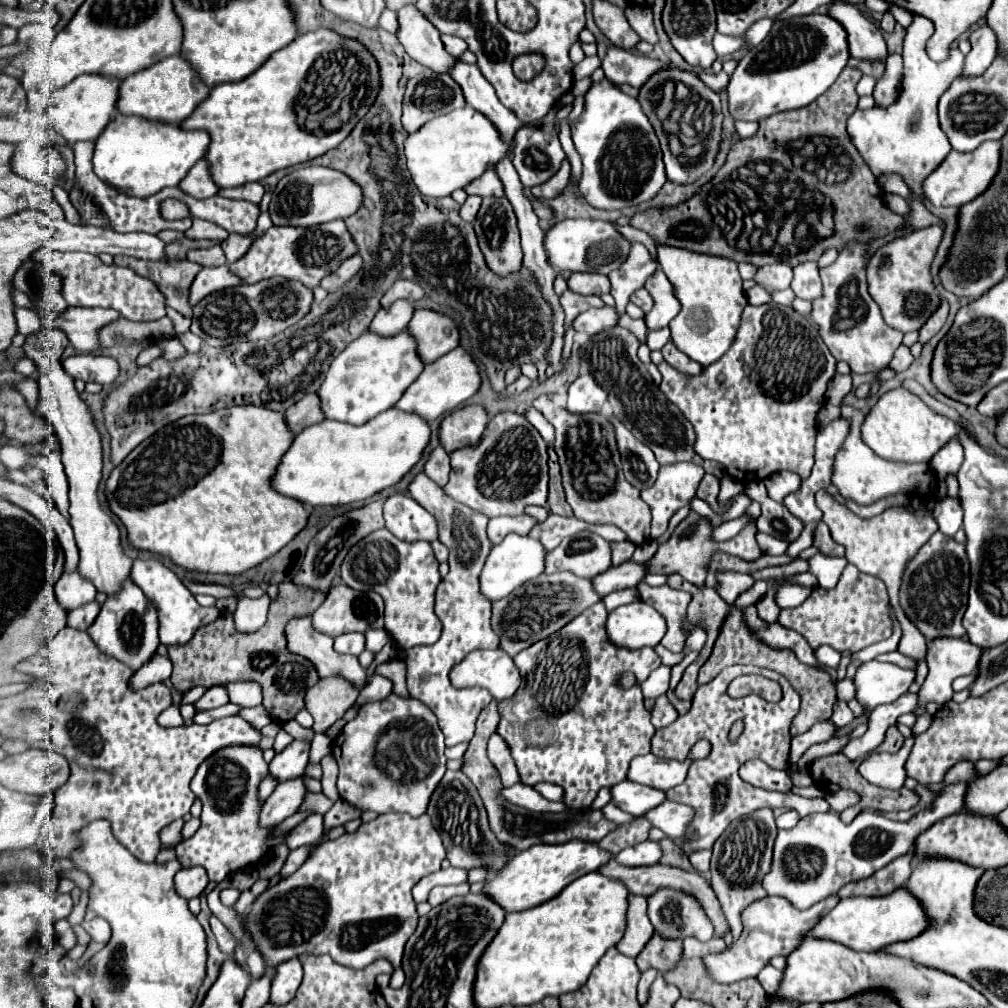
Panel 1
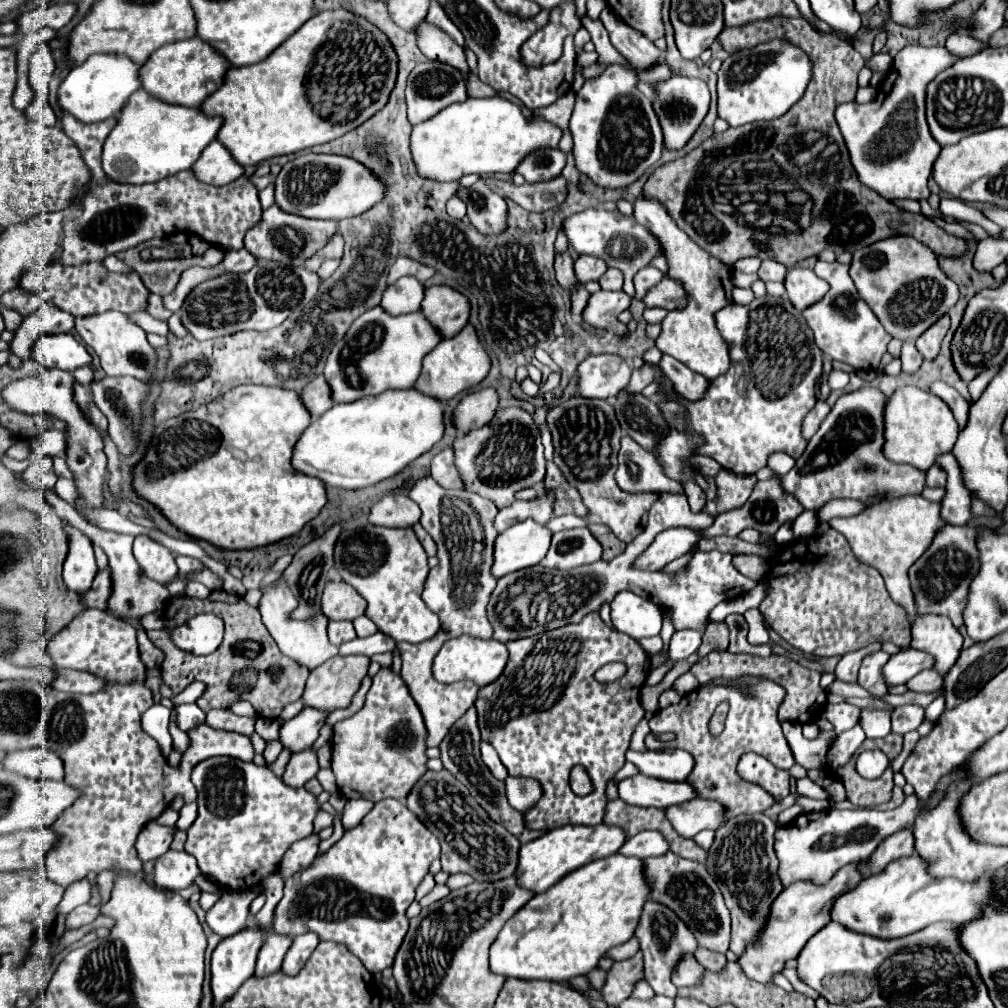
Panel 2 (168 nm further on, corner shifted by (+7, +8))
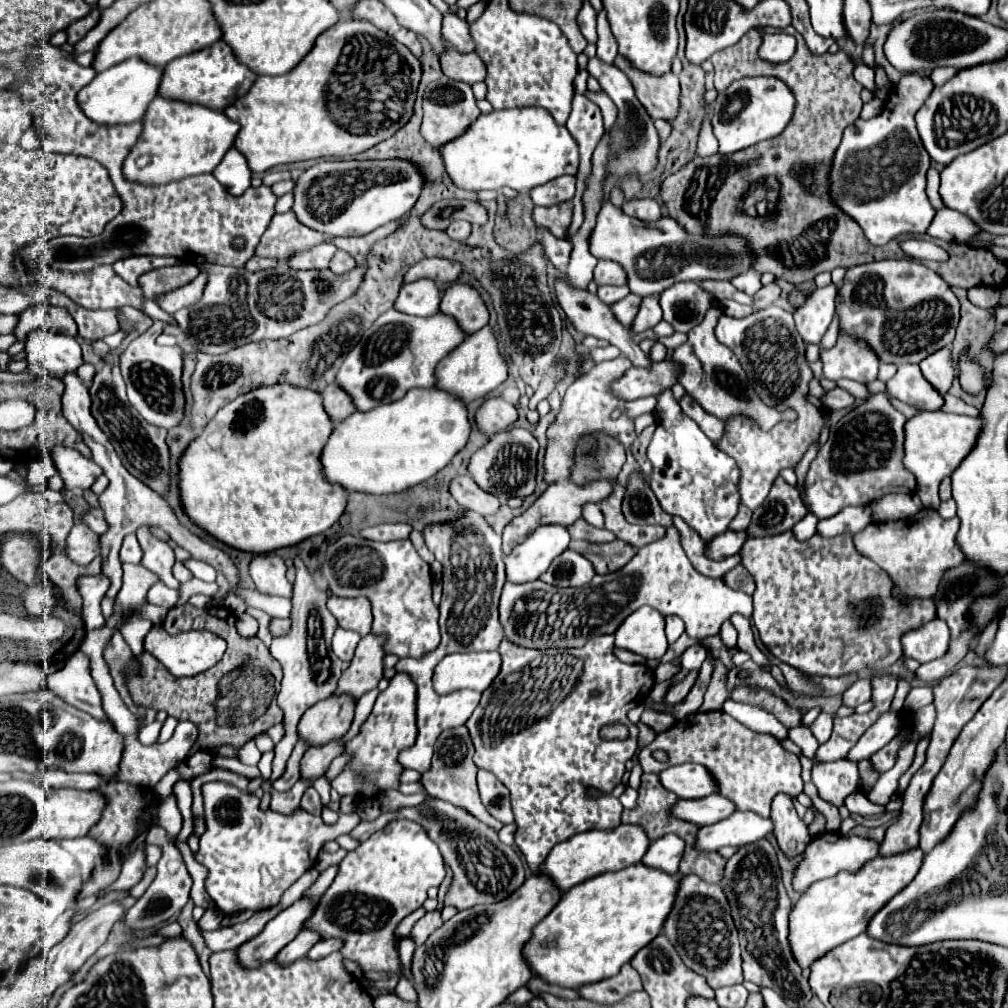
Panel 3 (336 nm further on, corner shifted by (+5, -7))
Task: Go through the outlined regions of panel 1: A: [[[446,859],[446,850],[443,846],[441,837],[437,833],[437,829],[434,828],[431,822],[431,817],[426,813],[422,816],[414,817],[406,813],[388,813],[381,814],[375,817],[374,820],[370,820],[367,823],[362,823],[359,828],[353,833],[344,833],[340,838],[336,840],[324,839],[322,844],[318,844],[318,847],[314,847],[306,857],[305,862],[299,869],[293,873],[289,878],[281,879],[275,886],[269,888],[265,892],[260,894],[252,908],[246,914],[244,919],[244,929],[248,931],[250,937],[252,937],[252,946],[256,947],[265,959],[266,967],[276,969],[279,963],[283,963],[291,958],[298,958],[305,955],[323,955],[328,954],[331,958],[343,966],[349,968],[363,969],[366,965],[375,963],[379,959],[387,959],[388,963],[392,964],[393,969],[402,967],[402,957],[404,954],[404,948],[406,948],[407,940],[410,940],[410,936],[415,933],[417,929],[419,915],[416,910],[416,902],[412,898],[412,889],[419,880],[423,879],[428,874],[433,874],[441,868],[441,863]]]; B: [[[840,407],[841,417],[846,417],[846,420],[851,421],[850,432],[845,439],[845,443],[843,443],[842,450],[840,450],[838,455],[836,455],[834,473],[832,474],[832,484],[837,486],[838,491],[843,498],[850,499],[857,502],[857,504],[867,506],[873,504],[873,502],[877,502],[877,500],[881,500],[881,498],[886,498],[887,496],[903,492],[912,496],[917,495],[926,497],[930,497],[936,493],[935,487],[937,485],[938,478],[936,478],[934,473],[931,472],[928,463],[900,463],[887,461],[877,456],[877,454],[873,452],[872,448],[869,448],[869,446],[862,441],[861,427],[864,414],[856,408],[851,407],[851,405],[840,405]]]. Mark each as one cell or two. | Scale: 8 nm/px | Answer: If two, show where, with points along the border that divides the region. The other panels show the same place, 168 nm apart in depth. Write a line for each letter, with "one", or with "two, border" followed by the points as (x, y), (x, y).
A: one
B: one

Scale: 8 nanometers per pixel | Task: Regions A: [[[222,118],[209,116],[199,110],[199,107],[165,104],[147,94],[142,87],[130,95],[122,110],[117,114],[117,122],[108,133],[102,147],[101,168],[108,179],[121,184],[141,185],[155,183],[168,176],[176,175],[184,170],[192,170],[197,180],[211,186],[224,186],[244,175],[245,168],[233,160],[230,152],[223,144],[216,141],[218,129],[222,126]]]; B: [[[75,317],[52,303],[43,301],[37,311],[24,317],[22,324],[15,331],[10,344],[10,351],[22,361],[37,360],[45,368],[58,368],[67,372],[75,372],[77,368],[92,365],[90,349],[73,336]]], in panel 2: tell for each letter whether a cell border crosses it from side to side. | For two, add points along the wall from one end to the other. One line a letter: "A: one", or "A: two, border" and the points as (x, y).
A: two, border (214, 138), (195, 159), (195, 162), (190, 167), (191, 169)
B: two, border (71, 332), (53, 332), (42, 335), (32, 346), (33, 358)

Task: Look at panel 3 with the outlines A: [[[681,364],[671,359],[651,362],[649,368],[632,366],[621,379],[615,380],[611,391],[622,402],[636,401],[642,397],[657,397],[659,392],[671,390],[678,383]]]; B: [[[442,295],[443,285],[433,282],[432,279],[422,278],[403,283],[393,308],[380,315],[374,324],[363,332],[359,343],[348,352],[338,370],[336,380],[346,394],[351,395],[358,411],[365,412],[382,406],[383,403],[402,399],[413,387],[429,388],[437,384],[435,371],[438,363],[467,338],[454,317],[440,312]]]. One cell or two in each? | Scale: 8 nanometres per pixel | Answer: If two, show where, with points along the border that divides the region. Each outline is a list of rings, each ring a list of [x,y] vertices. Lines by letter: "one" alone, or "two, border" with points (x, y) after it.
A: one
B: two, border (392, 308), (406, 314), (424, 317), (439, 312)

